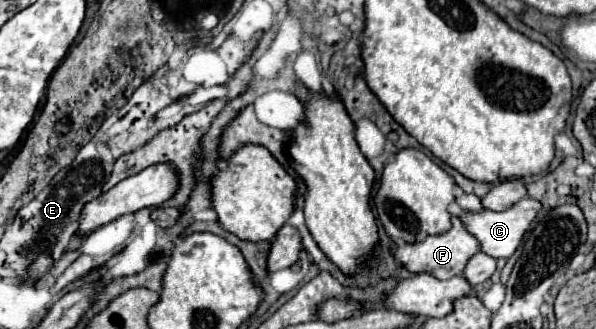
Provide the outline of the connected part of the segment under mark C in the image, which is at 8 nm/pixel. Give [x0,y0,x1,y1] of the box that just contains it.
[460,197,540,259]

